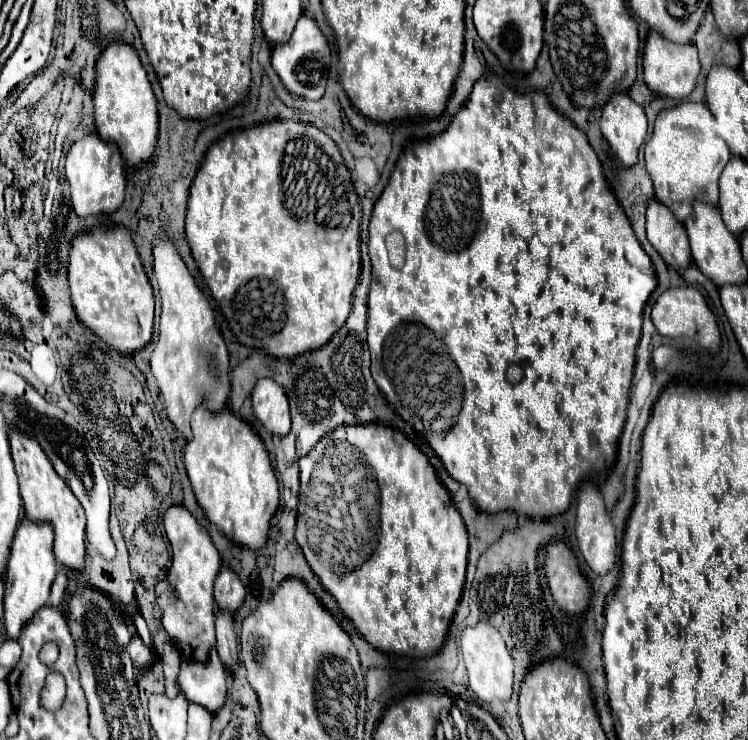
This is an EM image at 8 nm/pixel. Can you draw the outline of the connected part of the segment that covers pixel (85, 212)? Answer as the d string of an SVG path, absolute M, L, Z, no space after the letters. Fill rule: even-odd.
M87 134L75 142L67 154L67 182L71 188L71 206L79 218L113 214L125 198L125 166L115 144L103 142L97 134Z

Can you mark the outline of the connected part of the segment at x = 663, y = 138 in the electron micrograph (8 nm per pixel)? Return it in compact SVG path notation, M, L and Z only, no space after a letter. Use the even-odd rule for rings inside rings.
M679 104L663 110L657 116L653 136L645 146L645 168L653 180L655 198L665 204L681 222L685 222L693 212L693 202L699 200L709 206L717 206L719 202L717 180L729 162L731 152L717 132L711 132L713 122L713 114L705 104Z

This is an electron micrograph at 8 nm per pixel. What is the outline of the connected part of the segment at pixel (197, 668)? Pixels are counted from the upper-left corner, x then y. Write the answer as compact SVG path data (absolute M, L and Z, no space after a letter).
M213 648L207 664L183 662L179 666L179 676L177 676L179 690L189 702L195 702L211 710L211 714L219 712L221 706L225 704L227 682L225 682L225 668L221 668L221 664L223 662L219 660L217 650Z

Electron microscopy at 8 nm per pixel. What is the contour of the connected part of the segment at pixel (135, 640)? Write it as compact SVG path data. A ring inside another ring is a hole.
M133 636L131 638L131 644L129 644L129 654L131 654L131 660L133 660L133 666L137 670L141 668L147 668L153 664L153 652L143 644L143 640L139 636Z

